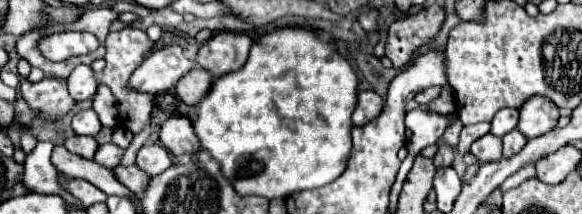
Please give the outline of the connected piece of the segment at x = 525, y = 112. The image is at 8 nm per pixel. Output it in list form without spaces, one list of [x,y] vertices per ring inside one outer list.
[[[531,97],[519,109],[517,129],[527,137],[541,137],[551,131],[559,121],[559,109],[547,97]]]

